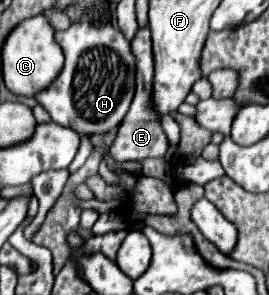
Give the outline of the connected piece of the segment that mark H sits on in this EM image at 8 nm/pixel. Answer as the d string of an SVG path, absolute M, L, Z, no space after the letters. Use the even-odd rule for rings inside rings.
M88 20L72 24L66 30L56 30L54 38L64 52L64 66L62 72L54 78L54 84L50 84L50 88L44 88L44 92L38 92L38 96L34 96L38 104L46 108L46 112L54 122L62 126L70 126L80 134L104 134L110 128L118 126L126 116L130 102L134 98L136 66L134 66L134 54L130 52L130 42L112 24L94 28Z

